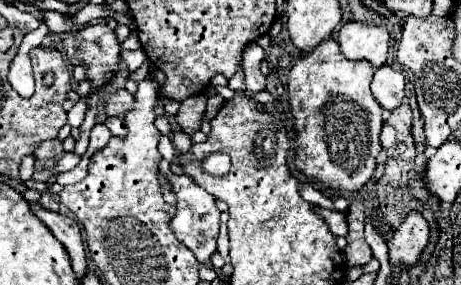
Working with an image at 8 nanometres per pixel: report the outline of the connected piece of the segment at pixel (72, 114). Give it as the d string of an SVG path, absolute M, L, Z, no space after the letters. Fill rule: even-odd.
M81 100L81 102L77 102L69 112L67 112L67 122L71 124L71 126L81 126L81 122L83 122L83 116L85 116L85 110L87 110L87 104L85 104L85 100Z

